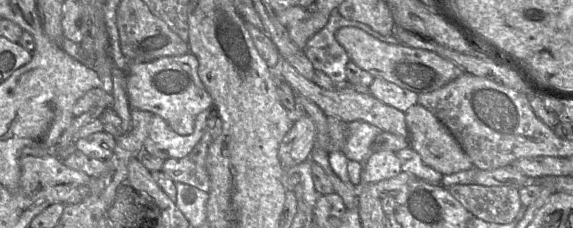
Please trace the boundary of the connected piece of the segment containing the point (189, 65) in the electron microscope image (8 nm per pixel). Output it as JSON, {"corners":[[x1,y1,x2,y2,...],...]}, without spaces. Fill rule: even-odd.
{"corners":[[192,53,161,57,149,62,129,62,126,91,131,108,162,117,180,135,192,134,196,116,214,107,213,99,198,75,198,66,198,59]]}

